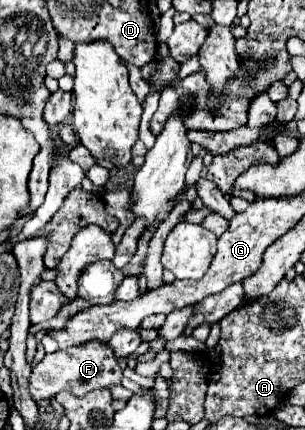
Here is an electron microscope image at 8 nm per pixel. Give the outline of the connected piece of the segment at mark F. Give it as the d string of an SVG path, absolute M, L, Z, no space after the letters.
M84 342L76 348L68 350L58 350L54 354L46 354L44 360L32 368L30 376L30 396L34 402L38 400L50 400L54 398L60 390L68 390L76 396L84 396L92 390L102 390L102 388L112 388L114 384L122 382L122 368L118 366L112 348L108 342Z

